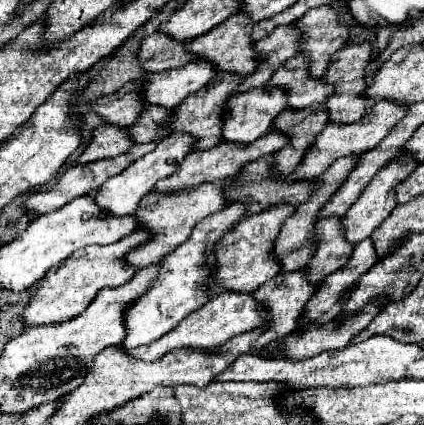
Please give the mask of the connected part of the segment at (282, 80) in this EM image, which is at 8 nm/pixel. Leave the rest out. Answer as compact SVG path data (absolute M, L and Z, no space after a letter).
M305 55L291 57L281 65L273 77L267 81L267 89L281 87L287 93L287 109L301 111L313 105L321 105L333 93L333 85L321 85L321 79L311 79L307 73L309 59Z

